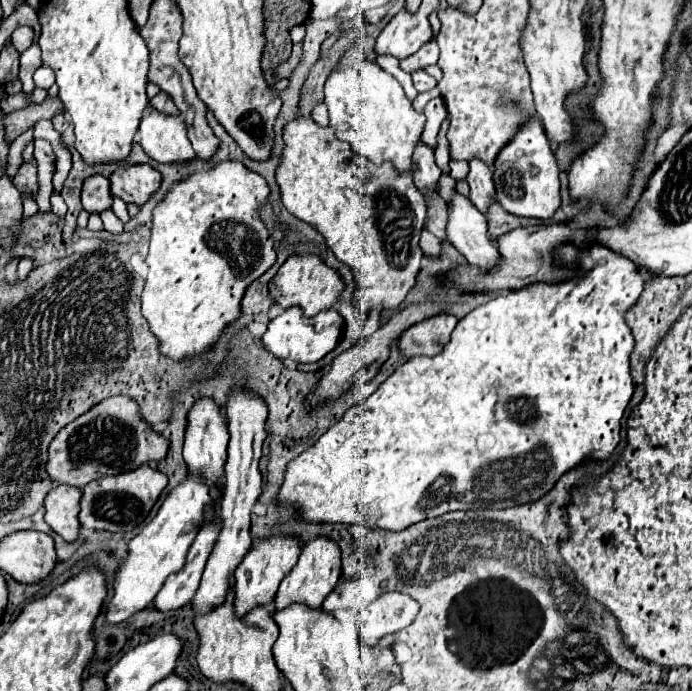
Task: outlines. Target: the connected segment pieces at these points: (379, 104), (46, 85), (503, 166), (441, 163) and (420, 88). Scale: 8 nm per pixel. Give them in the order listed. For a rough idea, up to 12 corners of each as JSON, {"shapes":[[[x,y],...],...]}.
{"shapes":[[[351,46],[325,82],[335,136],[413,172],[425,116]],[[40,66],[33,75],[37,88],[48,90],[55,73]],[[539,118],[493,170],[497,202],[549,220],[561,206],[559,166]],[[447,120],[441,124],[435,148],[435,164],[449,172],[447,158]],[[425,70],[411,74],[417,92],[427,92],[437,86]]]}

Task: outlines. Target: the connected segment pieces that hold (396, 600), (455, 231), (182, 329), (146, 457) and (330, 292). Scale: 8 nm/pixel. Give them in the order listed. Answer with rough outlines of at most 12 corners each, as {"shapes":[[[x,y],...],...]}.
{"shapes":[[[385,592],[357,618],[365,648],[405,626],[417,602]],[[455,194],[449,242],[483,272],[501,254],[485,216]],[[239,162],[153,212],[141,314],[179,362],[277,260]],[[133,398],[61,428],[53,482],[83,488],[165,460],[169,440]],[[315,254],[285,260],[273,300],[307,316],[335,308],[343,282]]]}

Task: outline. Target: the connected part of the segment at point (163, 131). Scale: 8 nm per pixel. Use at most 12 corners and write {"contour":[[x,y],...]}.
{"contour":[[147,106],[139,126],[159,164],[195,160],[185,120]]}

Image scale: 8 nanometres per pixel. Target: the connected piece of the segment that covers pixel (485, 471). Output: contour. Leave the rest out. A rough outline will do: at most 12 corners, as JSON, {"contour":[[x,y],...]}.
{"contour":[[645,278],[471,310],[285,470],[307,524],[399,532],[607,460]]}

